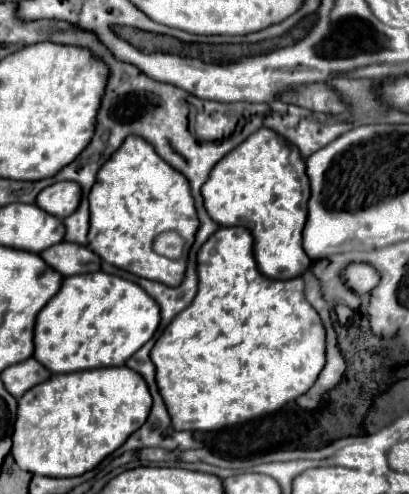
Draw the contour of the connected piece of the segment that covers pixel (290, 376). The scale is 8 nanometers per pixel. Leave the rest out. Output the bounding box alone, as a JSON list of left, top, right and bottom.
[150,228,326,432]

